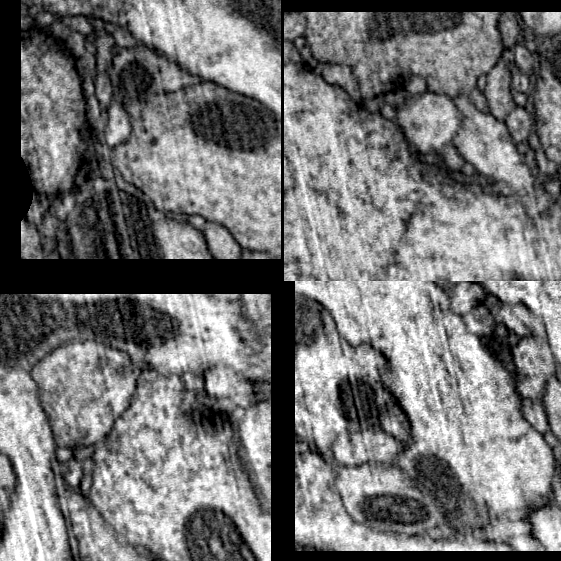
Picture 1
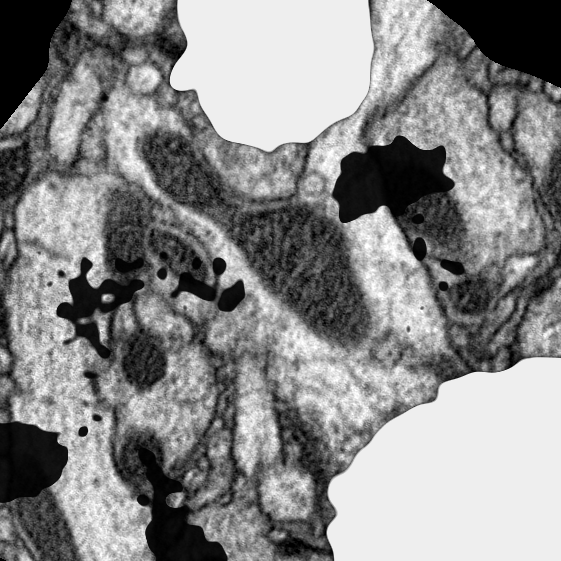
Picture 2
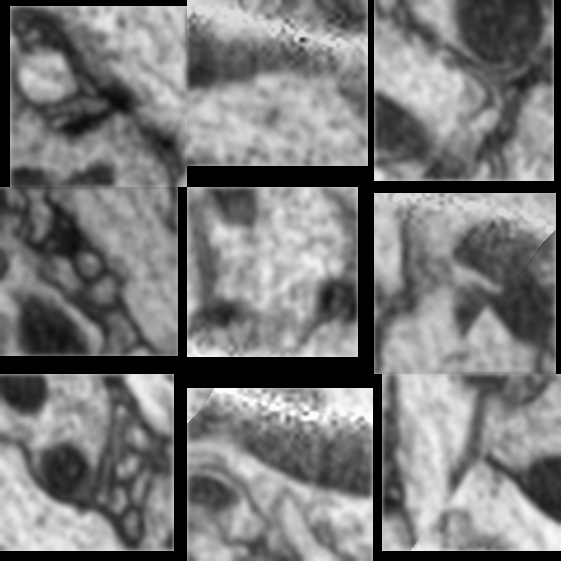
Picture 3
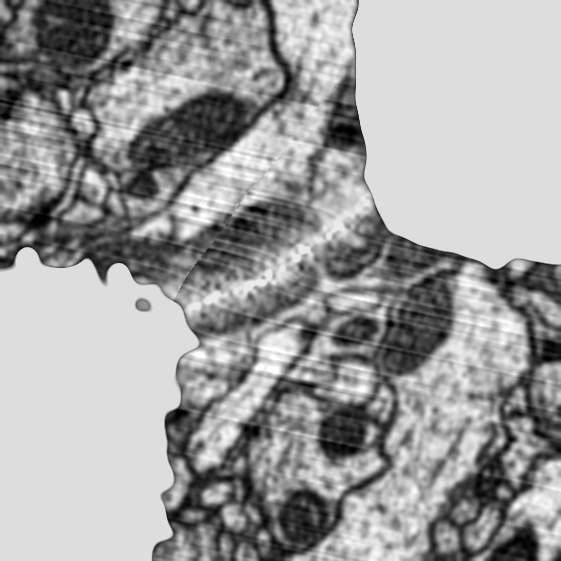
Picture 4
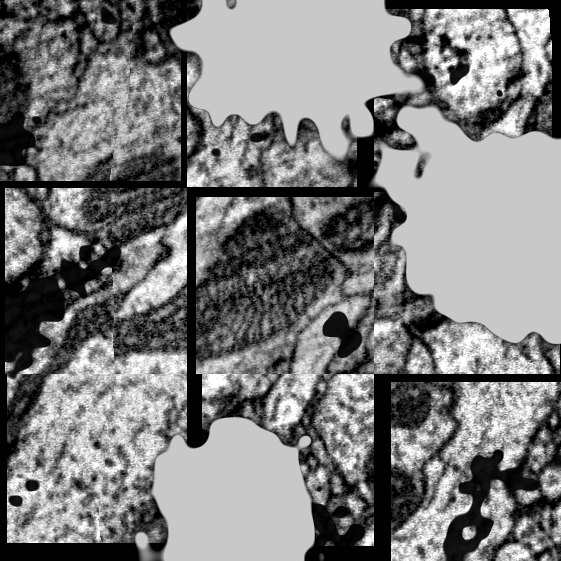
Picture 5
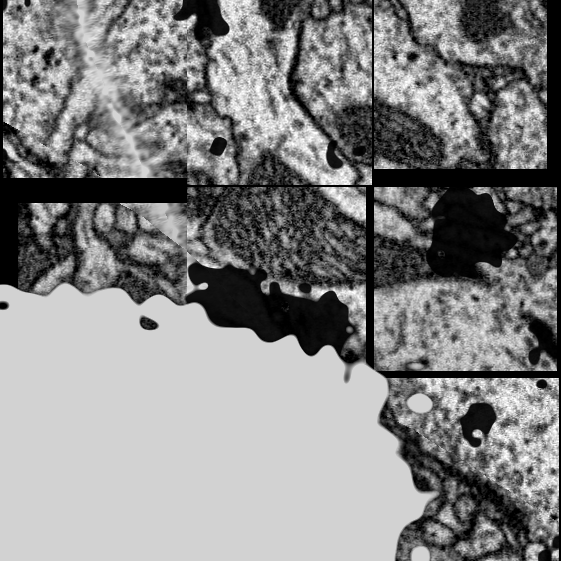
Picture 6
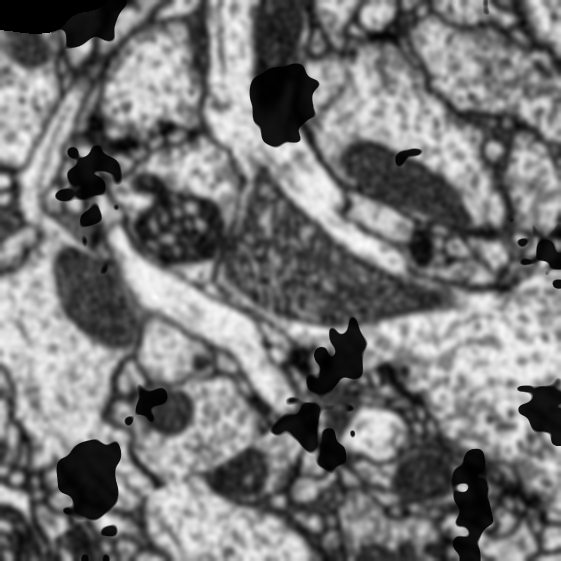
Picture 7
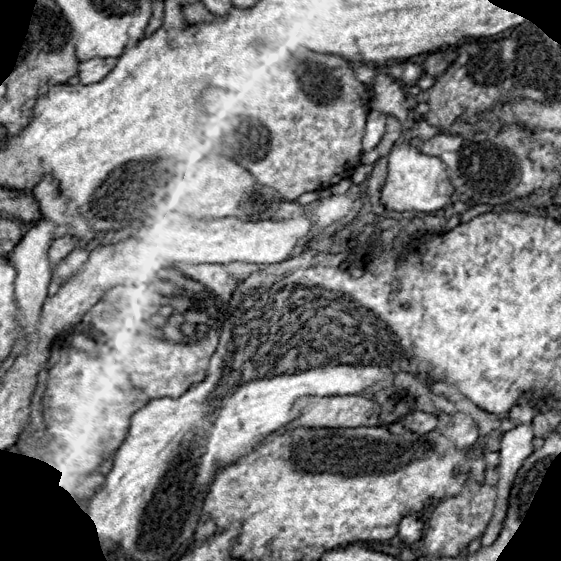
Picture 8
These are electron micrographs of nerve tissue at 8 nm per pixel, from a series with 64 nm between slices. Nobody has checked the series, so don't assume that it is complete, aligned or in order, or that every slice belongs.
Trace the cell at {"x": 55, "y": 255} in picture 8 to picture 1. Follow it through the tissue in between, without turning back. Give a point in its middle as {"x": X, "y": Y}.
{"x": 220, "y": 382}

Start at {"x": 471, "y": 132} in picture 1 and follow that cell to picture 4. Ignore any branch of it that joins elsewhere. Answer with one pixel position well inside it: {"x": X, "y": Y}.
{"x": 224, "y": 421}

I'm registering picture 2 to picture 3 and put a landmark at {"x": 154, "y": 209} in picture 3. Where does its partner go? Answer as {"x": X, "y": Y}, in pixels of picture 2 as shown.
{"x": 83, "y": 344}

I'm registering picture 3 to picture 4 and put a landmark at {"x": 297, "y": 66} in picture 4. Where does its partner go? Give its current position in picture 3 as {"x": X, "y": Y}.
{"x": 454, "y": 471}

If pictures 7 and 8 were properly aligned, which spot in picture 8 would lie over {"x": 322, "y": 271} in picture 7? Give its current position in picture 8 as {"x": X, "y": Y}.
{"x": 318, "y": 337}

